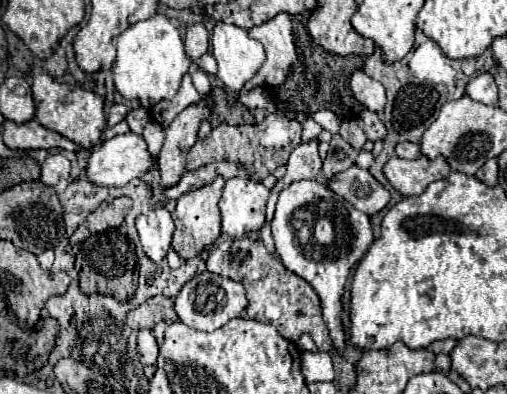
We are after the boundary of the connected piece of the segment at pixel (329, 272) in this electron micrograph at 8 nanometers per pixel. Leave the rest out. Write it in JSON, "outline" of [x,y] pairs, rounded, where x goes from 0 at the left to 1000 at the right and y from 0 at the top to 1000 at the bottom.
{"outline":[[[588,457],[548,492],[536,599],[556,670],[600,706],[631,751],[639,817],[651,838],[659,888],[675,898],[682,878],[682,848],[675,832],[679,726],[690,685],[714,660],[726,624],[738,614],[730,553],[659,492],[643,467],[627,457]]]}

